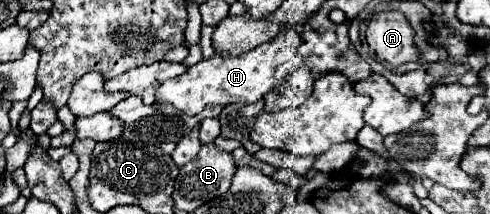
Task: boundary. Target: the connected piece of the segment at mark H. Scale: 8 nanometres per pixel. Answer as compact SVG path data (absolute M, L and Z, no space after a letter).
M283 27L281 33L269 41L263 43L239 57L225 57L215 55L211 59L203 59L197 65L189 67L181 77L167 79L157 89L157 103L171 103L175 109L179 109L185 115L197 115L207 105L229 105L229 103L255 103L263 99L269 91L281 87L287 79L289 67L285 63L291 61L291 57L299 49L299 33L291 27Z

